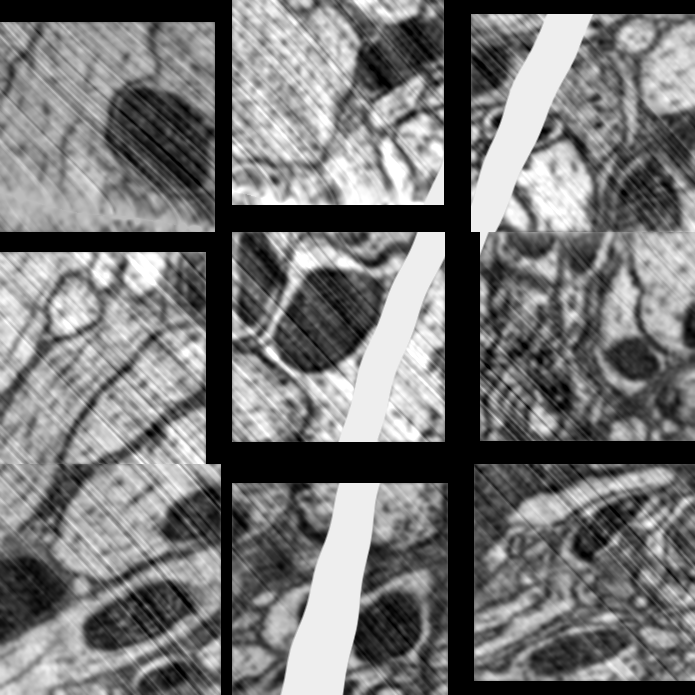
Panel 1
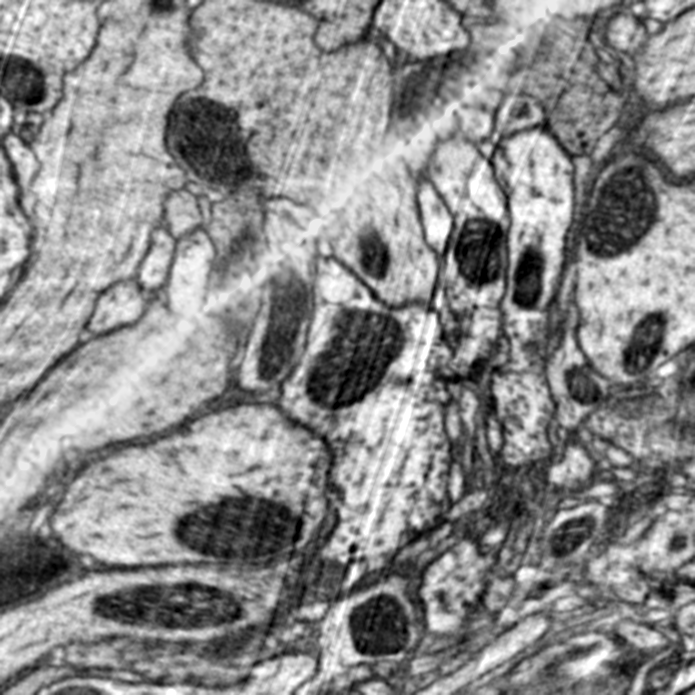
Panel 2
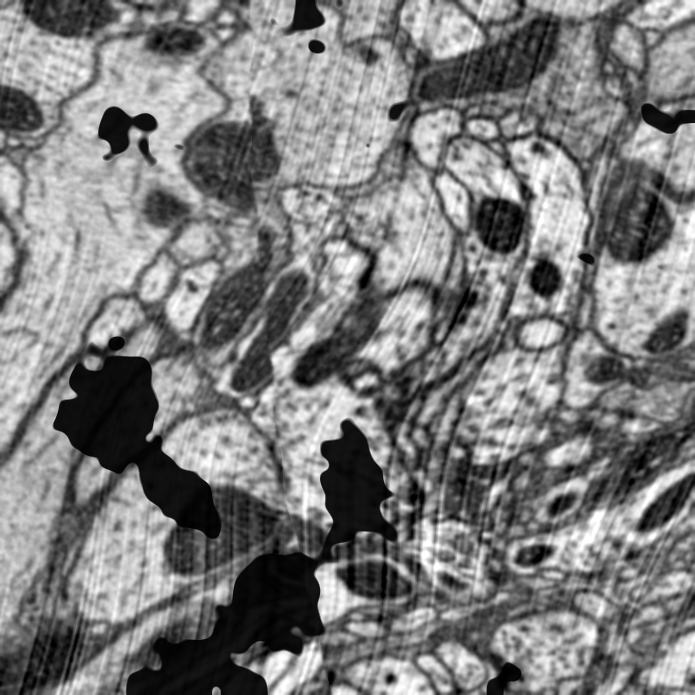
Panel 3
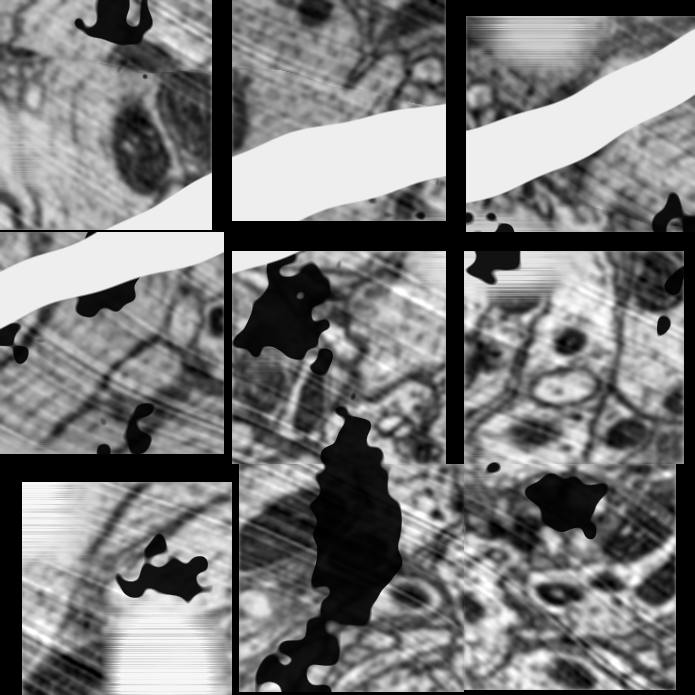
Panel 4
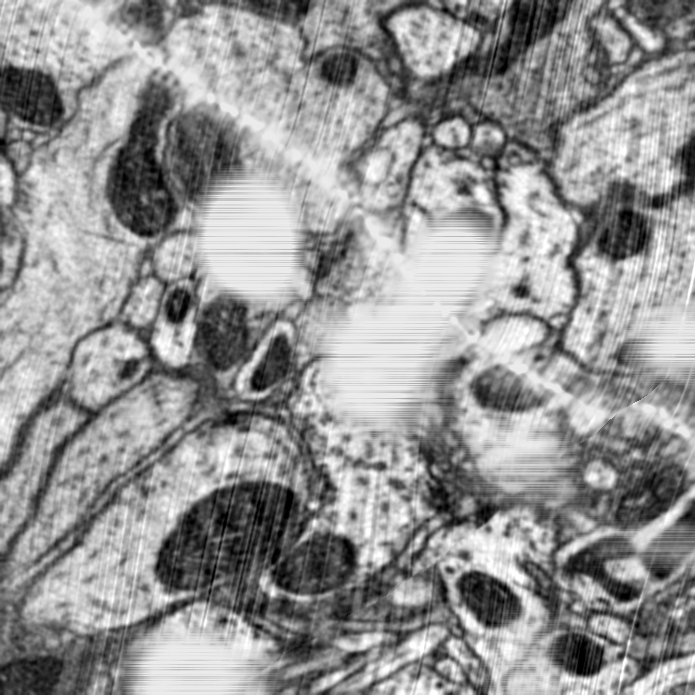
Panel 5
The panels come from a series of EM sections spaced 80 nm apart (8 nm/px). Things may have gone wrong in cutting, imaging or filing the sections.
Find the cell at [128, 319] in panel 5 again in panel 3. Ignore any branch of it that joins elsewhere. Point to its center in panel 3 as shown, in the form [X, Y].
[155, 284]

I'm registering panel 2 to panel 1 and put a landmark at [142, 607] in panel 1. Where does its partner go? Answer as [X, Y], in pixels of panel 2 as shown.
[173, 598]

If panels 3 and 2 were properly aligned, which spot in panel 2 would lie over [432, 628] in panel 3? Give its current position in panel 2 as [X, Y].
[415, 686]

